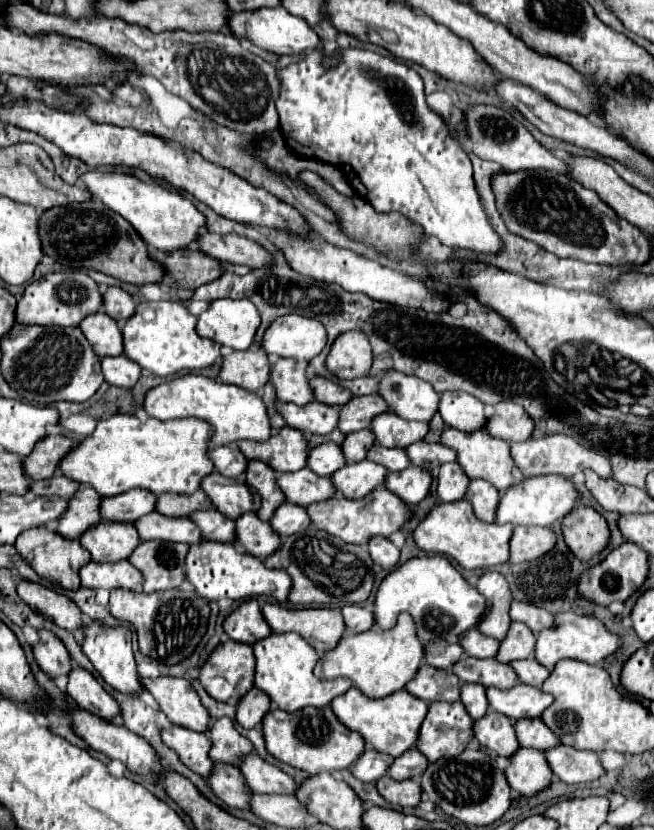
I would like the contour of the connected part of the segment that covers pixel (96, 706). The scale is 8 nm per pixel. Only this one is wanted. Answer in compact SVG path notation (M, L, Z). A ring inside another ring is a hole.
M78 666L70 672L68 682L68 696L90 714L102 718L102 720L116 720L122 712L118 708L118 702L104 690L104 686L88 672Z

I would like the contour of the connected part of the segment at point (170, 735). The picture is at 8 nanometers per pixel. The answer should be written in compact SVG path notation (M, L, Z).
M172 726L170 730L162 730L162 740L172 750L176 750L180 760L190 770L194 770L202 778L210 776L212 766L214 766L208 756L208 752L212 748L212 740L206 734L198 734L194 730L184 730L182 726Z

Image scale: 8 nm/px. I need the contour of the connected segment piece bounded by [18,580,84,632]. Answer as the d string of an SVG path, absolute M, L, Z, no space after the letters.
M20 580L18 596L34 612L42 614L44 618L52 620L56 626L60 626L60 628L64 628L68 632L76 632L76 630L80 630L84 626L80 608L64 594L58 594L54 590L48 590L44 586L28 582L28 580Z

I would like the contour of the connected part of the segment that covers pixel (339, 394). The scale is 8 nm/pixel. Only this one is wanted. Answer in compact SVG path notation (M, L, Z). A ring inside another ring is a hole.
M324 376L310 378L310 386L316 394L316 400L320 400L324 404L330 404L330 406L344 406L354 398L354 394L350 390L342 388L338 382L334 382L330 378L324 378Z

